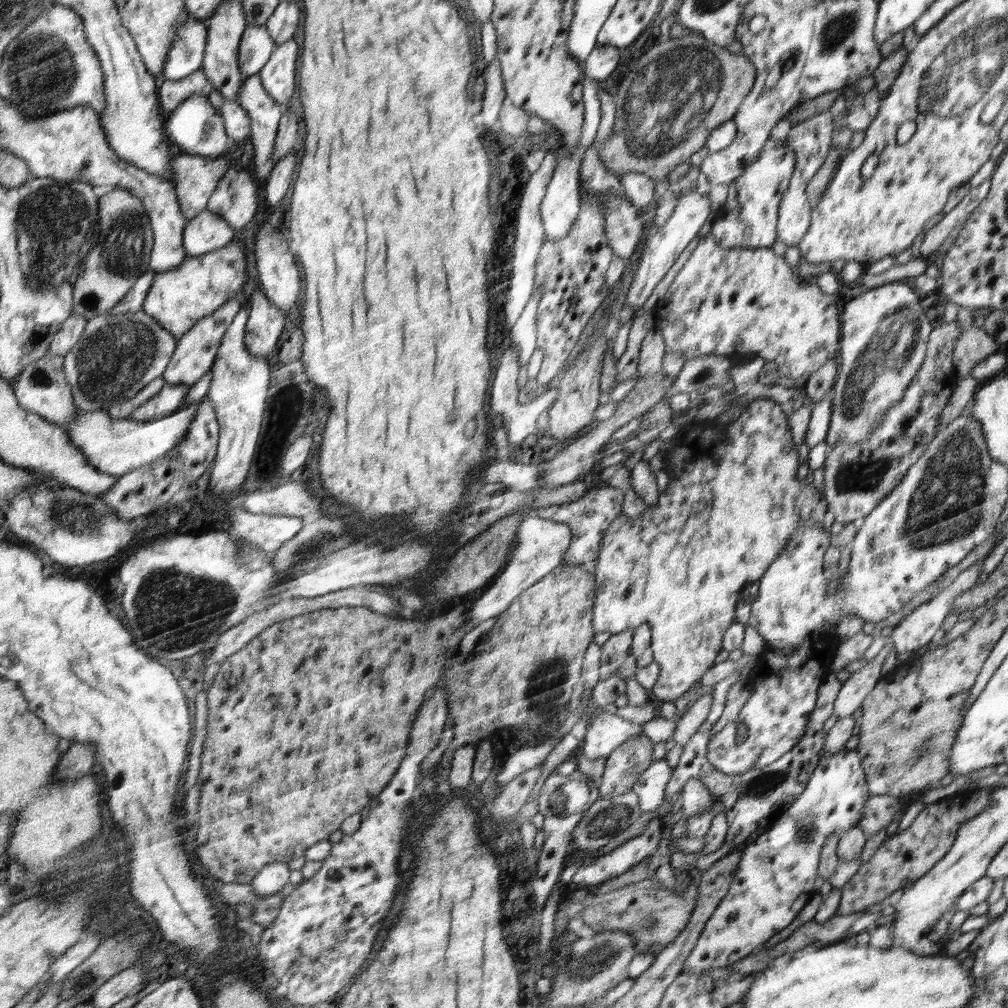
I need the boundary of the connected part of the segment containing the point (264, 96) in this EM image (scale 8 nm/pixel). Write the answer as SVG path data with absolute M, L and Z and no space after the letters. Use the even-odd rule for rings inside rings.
M256 74L254 77L248 77L243 80L242 87L237 94L238 104L244 107L251 118L251 136L253 148L254 148L254 176L258 177L260 182L267 182L270 173L273 170L274 162L270 160L273 155L276 135L279 129L279 120L284 112L284 105L276 102L268 93L266 93L265 87L262 87L260 76Z

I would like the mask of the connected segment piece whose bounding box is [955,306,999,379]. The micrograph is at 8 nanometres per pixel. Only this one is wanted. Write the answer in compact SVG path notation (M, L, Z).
M959 307L957 321L961 333L955 345L955 365L959 369L960 379L971 375L972 369L992 353L997 352L998 343L986 334L983 327L974 325L973 308Z

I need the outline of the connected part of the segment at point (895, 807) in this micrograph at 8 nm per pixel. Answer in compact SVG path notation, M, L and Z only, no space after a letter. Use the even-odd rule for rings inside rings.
M869 795L864 804L863 818L859 826L863 833L869 837L887 826L896 818L896 814L902 810L902 802L899 797L883 795Z

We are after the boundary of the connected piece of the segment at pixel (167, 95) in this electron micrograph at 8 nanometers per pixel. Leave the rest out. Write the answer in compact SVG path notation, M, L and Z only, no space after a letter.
M198 70L180 80L162 80L159 90L161 106L168 114L191 96L207 95L214 87L206 79L203 70Z

